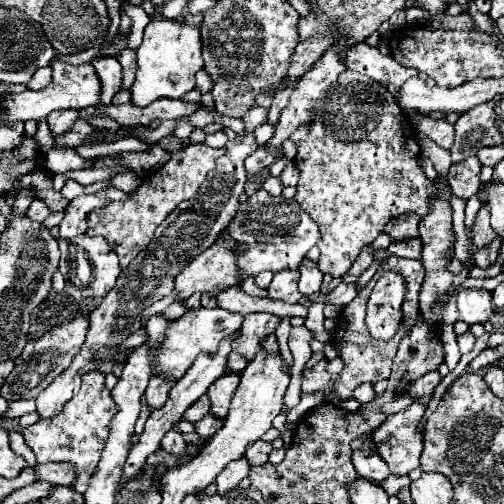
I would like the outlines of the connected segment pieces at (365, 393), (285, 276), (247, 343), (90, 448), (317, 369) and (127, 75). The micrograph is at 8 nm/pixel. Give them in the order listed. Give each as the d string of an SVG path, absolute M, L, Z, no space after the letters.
M363 383L363 387L357 387L355 389L355 395L353 395L361 405L365 405L365 403L369 403L375 395L373 395L373 385L369 385L369 383Z
M279 271L275 273L267 293L269 299L279 299L279 301L287 301L287 303L299 303L301 295L297 291L297 281L299 281L299 273L297 271Z
M251 313L245 317L243 327L241 327L241 337L235 341L233 351L237 351L241 357L247 359L247 363L251 363L257 355L257 351L261 351L261 341L275 333L277 325L281 323L281 317L271 315L271 313Z
M93 369L81 377L79 393L71 401L65 403L63 411L59 415L55 415L55 419L35 423L35 425L23 429L21 433L25 437L25 443L35 453L39 465L49 463L49 461L73 463L77 469L77 481L73 487L79 493L85 493L87 483L101 459L101 451L103 451L103 443L107 439L107 427L111 423L111 415L115 415L115 401L111 399L109 389L105 387L105 374L101 373L99 369Z
M323 359L315 367L303 371L303 383L301 383L303 393L327 391L327 387L331 387L331 375L325 371L325 365L327 365L327 359Z
M131 49L119 51L117 61L123 67L123 81L121 81L123 85L121 85L121 89L129 89L133 79L135 79L135 51L131 51Z

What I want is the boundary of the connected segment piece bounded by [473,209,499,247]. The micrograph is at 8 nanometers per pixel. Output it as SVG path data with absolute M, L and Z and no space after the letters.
M479 209L477 213L477 219L475 219L475 225L473 225L473 245L479 247L479 243L489 243L491 239L499 237L495 235L495 231L491 231L491 225L487 223L487 211Z

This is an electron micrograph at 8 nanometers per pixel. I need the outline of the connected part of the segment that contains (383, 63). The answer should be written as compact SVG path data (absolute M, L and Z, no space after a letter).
M367 43L351 47L349 53L345 55L343 63L347 69L363 73L363 75L379 81L389 91L391 91L391 87L401 87L409 77L417 75L415 69L407 69L407 67L395 63L395 59L391 59L391 55L381 55L377 48L369 47Z

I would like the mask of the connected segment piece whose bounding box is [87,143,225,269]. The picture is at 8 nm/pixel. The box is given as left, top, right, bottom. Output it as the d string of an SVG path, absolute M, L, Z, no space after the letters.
M205 143L187 145L171 153L171 159L141 183L129 197L121 203L109 203L103 209L97 209L87 217L87 235L101 235L109 243L109 247L119 255L121 269L125 269L141 251L147 249L153 239L155 229L163 223L163 219L185 199L195 197L199 185L205 181L207 173L215 169L215 161L225 153L225 149L213 149Z

